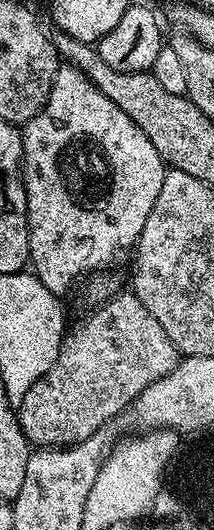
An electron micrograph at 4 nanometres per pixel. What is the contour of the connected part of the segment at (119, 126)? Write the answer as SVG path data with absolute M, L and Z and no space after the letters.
M60 64L42 113L22 126L22 130L22 174L31 248L29 265L49 291L63 295L78 277L86 278L110 266L107 264L122 249L130 250L139 240L167 169L145 131L109 95L101 95L99 88L75 65Z

